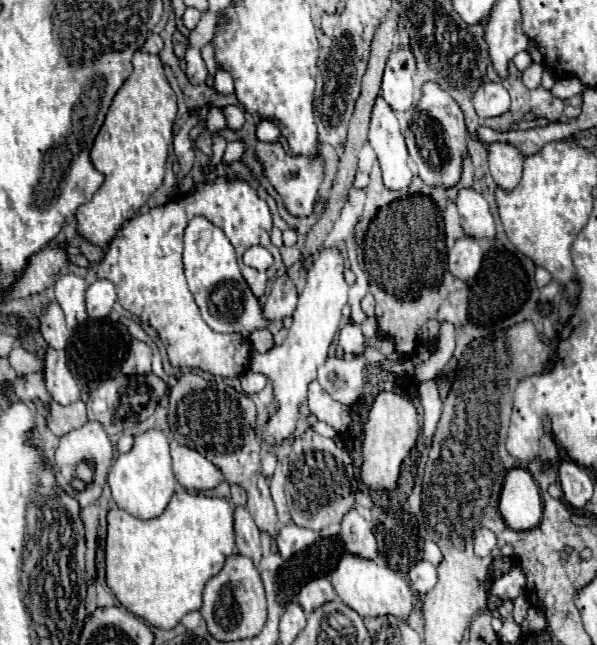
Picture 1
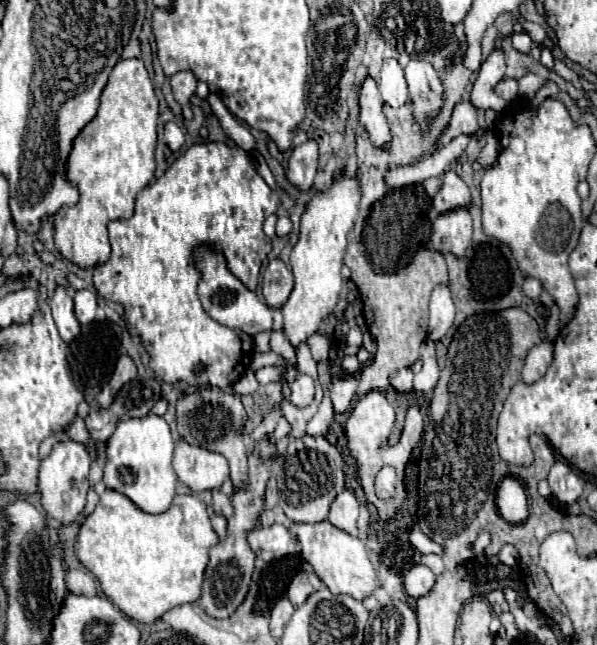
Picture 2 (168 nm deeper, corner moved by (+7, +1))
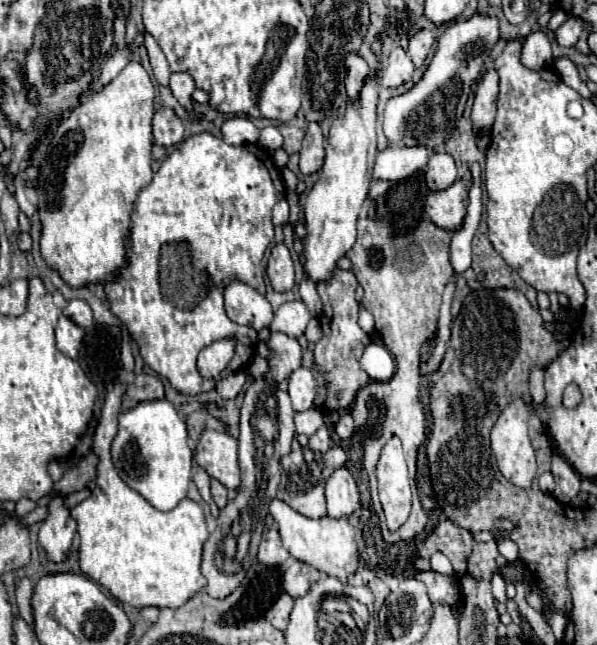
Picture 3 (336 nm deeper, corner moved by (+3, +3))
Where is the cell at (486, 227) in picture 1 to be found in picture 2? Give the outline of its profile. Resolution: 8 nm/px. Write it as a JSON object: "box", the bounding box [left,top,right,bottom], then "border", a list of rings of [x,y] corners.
{"box":[433,172,471,212],"border":[[[445,172],[443,174],[443,184],[437,190],[433,198],[433,208],[435,212],[447,212],[459,206],[469,206],[471,204],[471,194],[467,184],[455,174],[455,172]]]}

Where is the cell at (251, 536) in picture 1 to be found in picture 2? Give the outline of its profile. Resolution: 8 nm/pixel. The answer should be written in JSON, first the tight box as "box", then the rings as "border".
{"box":[213,490,233,518],"border":[[[213,490],[213,510],[223,514],[225,518],[233,514],[233,506],[231,506],[231,498],[225,496],[221,490]]]}

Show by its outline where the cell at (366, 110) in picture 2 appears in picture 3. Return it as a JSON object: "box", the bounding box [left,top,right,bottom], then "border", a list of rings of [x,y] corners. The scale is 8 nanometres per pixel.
{"box":[345,54,371,102],"border":[[[349,54],[349,58],[345,60],[345,66],[347,66],[347,76],[345,76],[345,88],[347,88],[347,96],[357,102],[359,100],[359,94],[361,94],[361,88],[363,84],[367,82],[369,74],[371,74],[371,68],[369,64],[357,56],[357,54]]]}

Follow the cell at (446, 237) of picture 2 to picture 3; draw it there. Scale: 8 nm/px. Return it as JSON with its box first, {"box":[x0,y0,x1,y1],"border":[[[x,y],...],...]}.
{"box":[425,180,473,232],"border":[[[457,180],[449,190],[431,192],[425,202],[429,220],[449,232],[457,232],[465,220],[469,206],[469,190],[473,180]]]}

